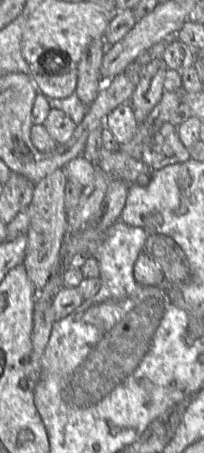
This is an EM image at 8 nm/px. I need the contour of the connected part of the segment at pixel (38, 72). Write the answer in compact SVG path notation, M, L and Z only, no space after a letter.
M60 51L60 54L41 56L39 63L29 65L30 77L33 79L37 90L43 93L47 98L62 99L75 92L77 83L77 64L73 63L68 54Z

